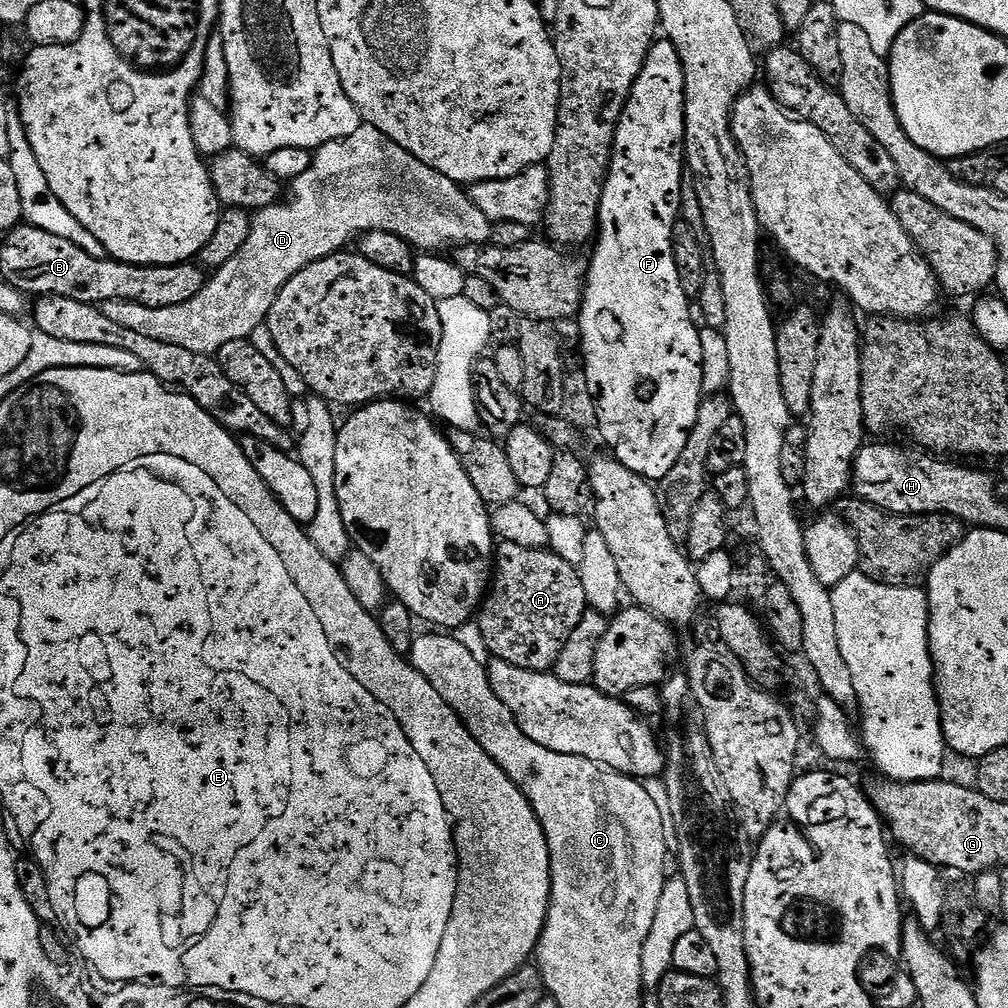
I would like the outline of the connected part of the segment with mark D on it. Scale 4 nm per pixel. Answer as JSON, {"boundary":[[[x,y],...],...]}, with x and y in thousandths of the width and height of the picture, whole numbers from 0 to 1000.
{"boundary":[[[358,122],[351,133],[323,141],[313,148],[308,169],[296,178],[289,180],[290,202],[275,200],[267,206],[259,206],[250,214],[248,236],[240,243],[240,248],[224,260],[224,264],[213,267],[205,277],[202,287],[188,300],[181,304],[150,306],[128,298],[110,298],[98,303],[101,312],[116,321],[141,331],[144,335],[153,335],[156,339],[170,339],[172,343],[182,343],[184,347],[192,347],[192,351],[214,353],[224,343],[224,339],[245,337],[251,327],[265,318],[268,308],[284,280],[292,276],[304,264],[315,260],[331,250],[344,247],[345,242],[367,228],[383,228],[395,232],[410,247],[433,252],[438,248],[451,248],[459,242],[481,243],[488,236],[488,219],[470,204],[463,189],[451,183],[442,173],[435,173],[419,157],[411,157],[407,149],[399,149],[391,137],[383,137],[379,129]]]}

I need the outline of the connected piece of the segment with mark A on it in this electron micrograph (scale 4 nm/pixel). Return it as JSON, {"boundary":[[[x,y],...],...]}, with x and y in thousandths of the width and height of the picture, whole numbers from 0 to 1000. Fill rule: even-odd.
{"boundary":[[[496,538],[490,544],[490,566],[486,571],[486,582],[474,604],[474,618],[478,625],[478,633],[482,633],[482,641],[485,648],[491,654],[500,655],[506,661],[514,661],[518,665],[530,665],[531,667],[543,667],[551,664],[554,657],[554,649],[558,649],[558,641],[562,641],[562,635],[569,626],[569,621],[577,617],[579,608],[584,606],[581,585],[577,585],[577,573],[573,573],[573,563],[570,560],[562,558],[562,554],[554,554],[554,550],[544,544],[523,544],[514,542],[510,538]]]}

